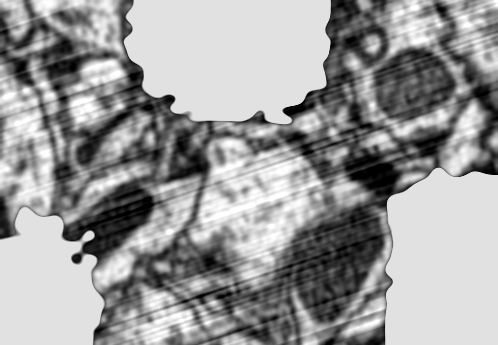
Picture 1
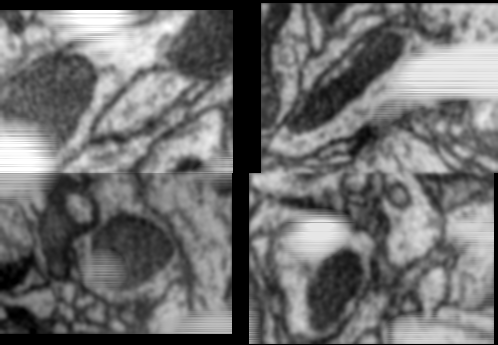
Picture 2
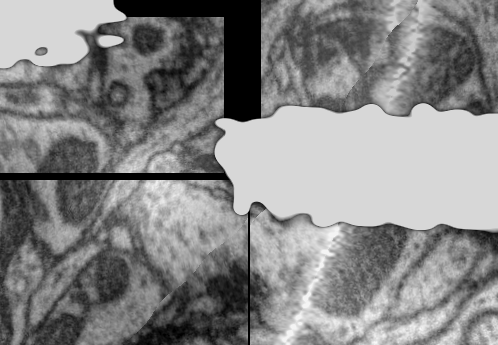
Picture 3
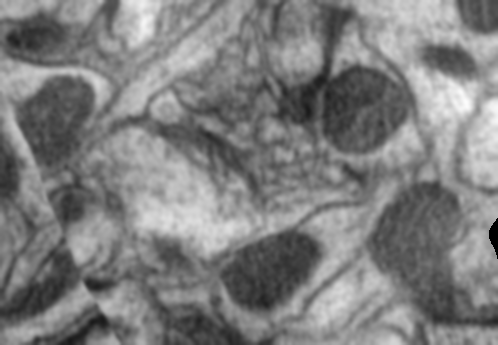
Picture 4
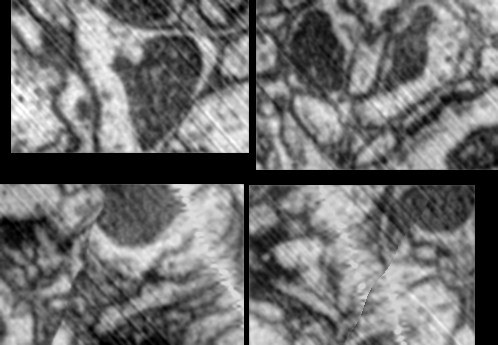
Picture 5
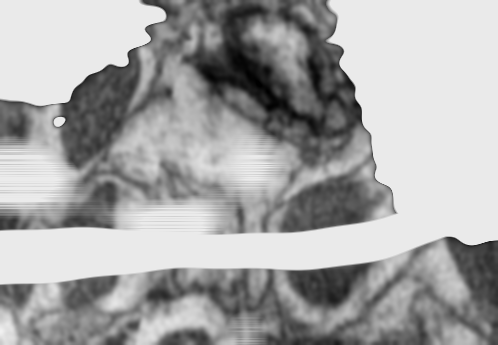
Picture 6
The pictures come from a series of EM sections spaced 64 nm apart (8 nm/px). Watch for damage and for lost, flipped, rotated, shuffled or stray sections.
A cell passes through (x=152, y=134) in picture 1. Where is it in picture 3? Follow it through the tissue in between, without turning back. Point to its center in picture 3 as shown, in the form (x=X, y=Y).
(x=120, y=236)

